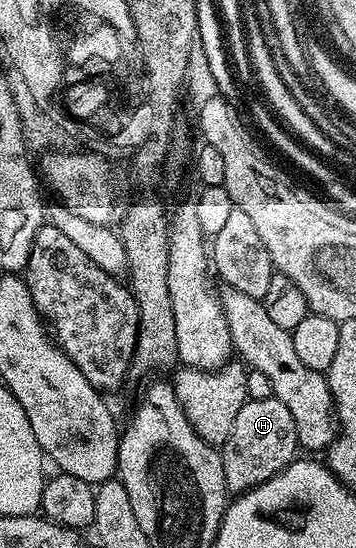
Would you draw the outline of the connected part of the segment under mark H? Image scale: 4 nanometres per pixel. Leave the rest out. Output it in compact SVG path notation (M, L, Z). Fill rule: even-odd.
M275 396L245 401L243 407L239 407L239 415L235 415L231 435L227 435L219 452L223 459L225 488L230 494L240 495L286 469L298 456L295 419L291 419L291 411Z

